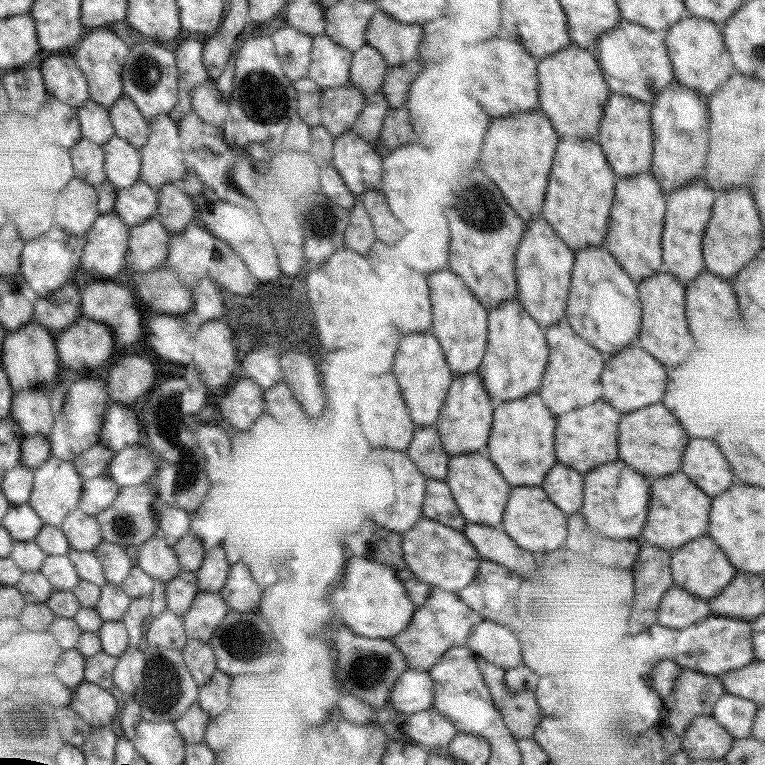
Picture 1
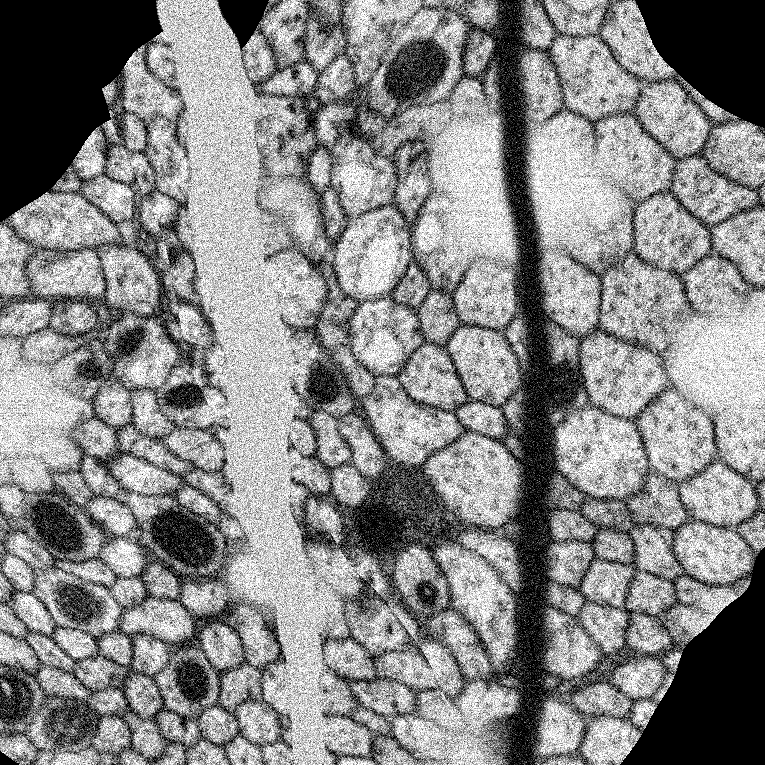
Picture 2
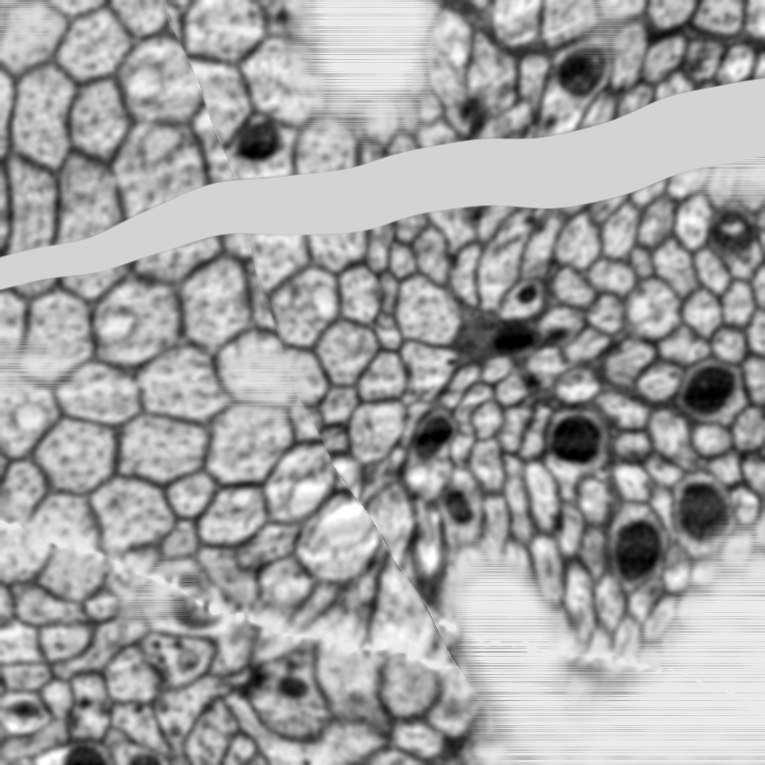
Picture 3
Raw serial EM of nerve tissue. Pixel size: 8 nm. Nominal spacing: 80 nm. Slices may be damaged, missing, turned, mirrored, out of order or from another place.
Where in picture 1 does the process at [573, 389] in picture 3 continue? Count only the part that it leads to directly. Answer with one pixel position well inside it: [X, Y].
[178, 336]

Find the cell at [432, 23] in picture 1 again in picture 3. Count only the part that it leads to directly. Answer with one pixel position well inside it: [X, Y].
[296, 16]

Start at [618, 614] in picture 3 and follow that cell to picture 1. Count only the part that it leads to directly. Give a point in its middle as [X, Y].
[154, 559]

